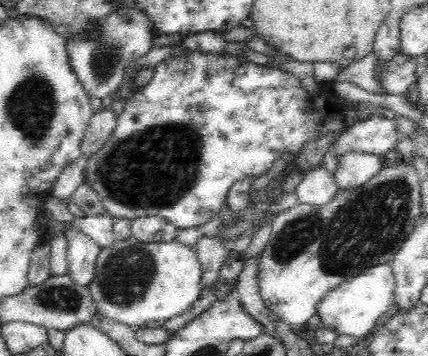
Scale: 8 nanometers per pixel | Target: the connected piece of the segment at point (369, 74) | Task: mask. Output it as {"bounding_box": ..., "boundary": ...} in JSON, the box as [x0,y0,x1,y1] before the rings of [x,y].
{"bounding_box":[333,51,388,94],"boundary":[[[370,51],[358,61],[353,61],[346,66],[333,81],[347,81],[357,84],[368,92],[388,94],[386,89],[380,87],[375,80],[374,68],[377,61],[376,53]]]}

